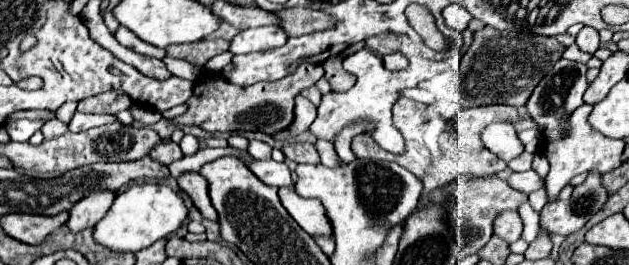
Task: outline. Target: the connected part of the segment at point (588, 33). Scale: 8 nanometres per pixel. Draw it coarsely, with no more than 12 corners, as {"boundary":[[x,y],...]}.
{"boundary":[[584,26],[576,36],[582,52],[600,48],[598,30]]}

